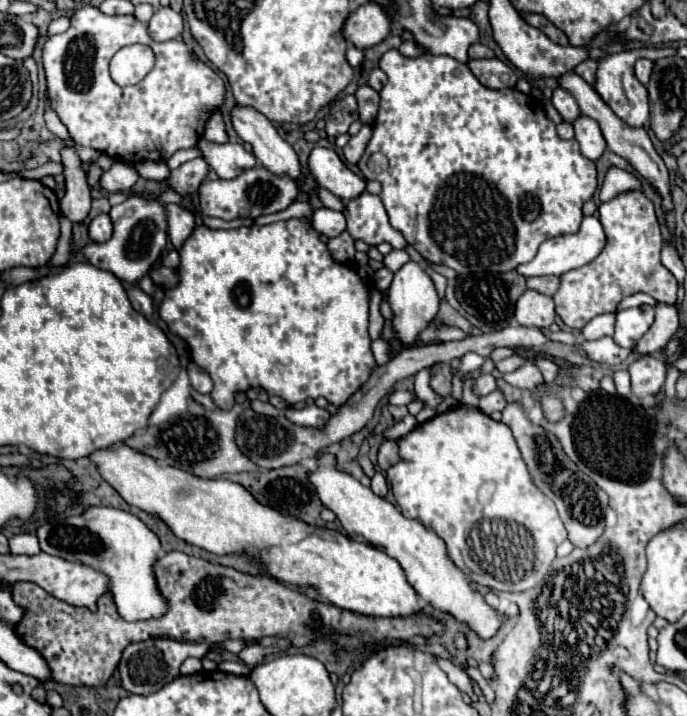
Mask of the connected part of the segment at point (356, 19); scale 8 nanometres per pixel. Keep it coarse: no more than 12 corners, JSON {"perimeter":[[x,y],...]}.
{"perimeter":[[377,3],[351,11],[341,33],[357,49],[381,43],[391,29]]}

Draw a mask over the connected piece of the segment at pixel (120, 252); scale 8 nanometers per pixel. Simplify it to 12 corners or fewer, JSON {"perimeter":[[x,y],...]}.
{"perimeter":[[129,197],[111,207],[113,237],[83,249],[133,283],[165,249],[167,209]]}

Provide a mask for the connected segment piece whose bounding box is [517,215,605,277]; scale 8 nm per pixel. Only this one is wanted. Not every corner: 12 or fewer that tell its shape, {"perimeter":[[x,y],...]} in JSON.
{"perimeter":[[591,215],[579,233],[547,239],[525,277],[563,275],[589,265],[605,247],[601,221]]}

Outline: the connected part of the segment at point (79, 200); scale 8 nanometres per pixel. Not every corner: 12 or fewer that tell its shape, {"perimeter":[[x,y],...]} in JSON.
{"perimeter":[[73,147],[61,151],[67,193],[61,211],[83,223],[91,211],[87,173]]}

